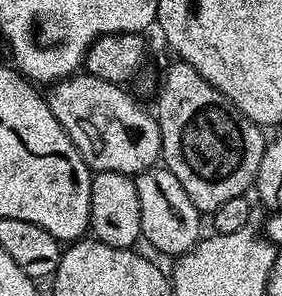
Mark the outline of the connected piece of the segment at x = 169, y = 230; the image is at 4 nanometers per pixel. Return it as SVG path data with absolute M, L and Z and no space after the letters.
M158 165L141 172L136 176L136 181L144 242L149 242L155 250L162 251L165 255L173 255L172 257L180 257L190 251L202 234L202 216L191 197L187 197L183 185L179 185L179 177L175 177L175 173L171 173L168 167Z

